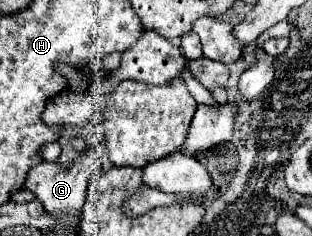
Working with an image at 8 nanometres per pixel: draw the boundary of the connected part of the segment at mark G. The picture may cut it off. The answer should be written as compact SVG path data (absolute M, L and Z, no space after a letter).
M90 147L68 169L64 169L60 163L48 163L48 161L32 167L24 187L30 189L42 201L44 209L48 209L52 215L64 215L64 213L72 213L72 211L82 211L88 181L96 173L100 173L100 169L102 169L102 155L98 153L98 147Z

